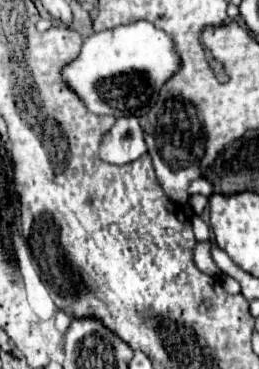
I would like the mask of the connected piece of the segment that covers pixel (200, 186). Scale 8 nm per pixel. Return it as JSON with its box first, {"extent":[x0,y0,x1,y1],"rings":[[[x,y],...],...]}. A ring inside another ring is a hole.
{"extent":[188,177,213,196],"rings":[[[203,177],[195,180],[188,188],[188,193],[210,196],[213,193],[212,185]]]}

